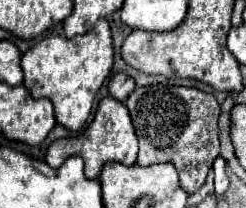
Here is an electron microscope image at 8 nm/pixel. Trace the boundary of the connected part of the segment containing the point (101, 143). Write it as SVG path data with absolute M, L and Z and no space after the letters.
M113 97L101 99L91 125L85 131L81 131L79 135L75 135L75 137L63 137L63 139L53 141L49 145L49 149L47 149L45 161L51 167L59 167L69 155L83 157L83 161L85 161L85 175L89 179L99 177L101 167L107 161L117 161L117 163L123 163L123 165L133 165L135 159L137 159L137 137L135 137L135 131L133 131L127 107L121 101L113 99Z

